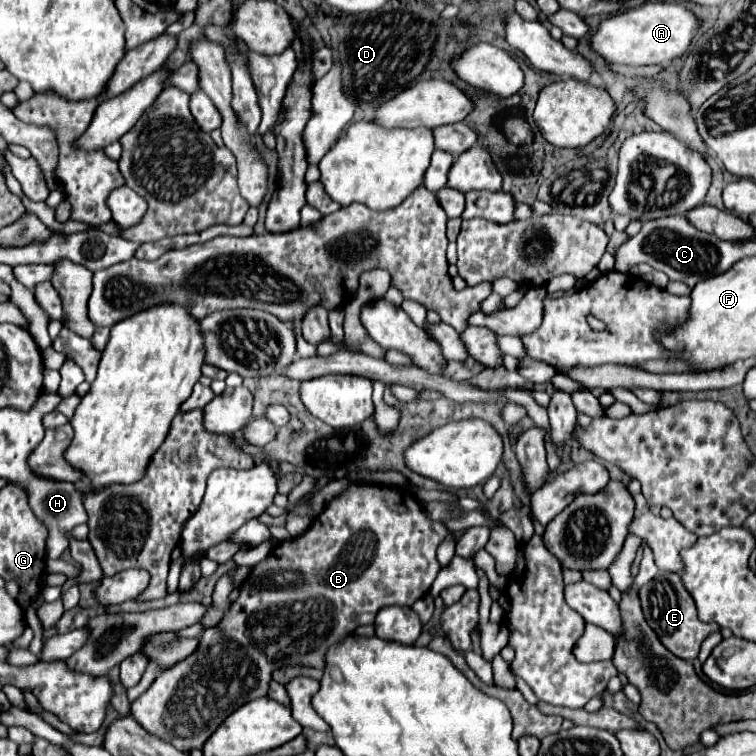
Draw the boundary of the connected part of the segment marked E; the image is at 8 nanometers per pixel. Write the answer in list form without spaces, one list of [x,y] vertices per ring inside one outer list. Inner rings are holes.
[[[657,573],[655,579],[651,579],[647,585],[643,585],[639,589],[639,597],[641,597],[641,605],[643,605],[643,613],[645,619],[649,623],[649,627],[659,635],[661,643],[677,657],[685,659],[685,661],[693,661],[699,653],[699,645],[701,641],[713,633],[719,631],[717,623],[703,623],[697,619],[697,609],[695,609],[695,601],[693,597],[687,593],[687,589],[683,587],[683,581],[679,577],[679,573]]]

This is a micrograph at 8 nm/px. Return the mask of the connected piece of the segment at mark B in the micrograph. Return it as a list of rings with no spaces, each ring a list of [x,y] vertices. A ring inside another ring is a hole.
[[[375,485],[375,487],[349,487],[347,493],[343,493],[341,497],[333,499],[323,513],[319,513],[313,521],[313,525],[299,537],[295,539],[289,539],[289,541],[283,541],[279,543],[259,565],[255,565],[251,569],[251,573],[247,575],[247,579],[241,583],[239,587],[239,597],[231,603],[229,611],[223,615],[223,619],[213,627],[213,629],[207,629],[203,635],[201,635],[201,645],[197,647],[197,653],[191,653],[185,661],[181,661],[181,665],[173,665],[173,669],[167,669],[163,671],[155,681],[153,685],[139,697],[133,701],[131,705],[131,715],[135,717],[135,721],[147,729],[151,735],[163,739],[163,741],[169,741],[175,749],[187,753],[189,749],[201,749],[203,743],[207,741],[209,735],[215,733],[215,729],[225,721],[225,717],[229,717],[235,709],[239,709],[241,705],[257,699],[257,697],[265,697],[267,695],[267,689],[269,689],[269,681],[271,681],[271,673],[283,665],[289,665],[289,663],[295,663],[295,665],[311,665],[311,667],[323,667],[323,657],[325,657],[325,651],[333,645],[333,643],[339,643],[343,641],[351,631],[355,631],[359,625],[367,625],[367,623],[373,623],[375,621],[375,615],[379,609],[387,607],[387,605],[407,605],[411,607],[417,599],[425,597],[427,591],[431,589],[437,573],[439,573],[439,561],[437,561],[437,547],[443,543],[443,539],[451,535],[449,527],[447,525],[433,525],[433,521],[429,521],[425,515],[423,515],[423,509],[421,505],[417,503],[417,499],[413,499],[411,495],[407,493],[401,493],[401,491],[393,491],[393,489],[381,489],[381,485]]]

